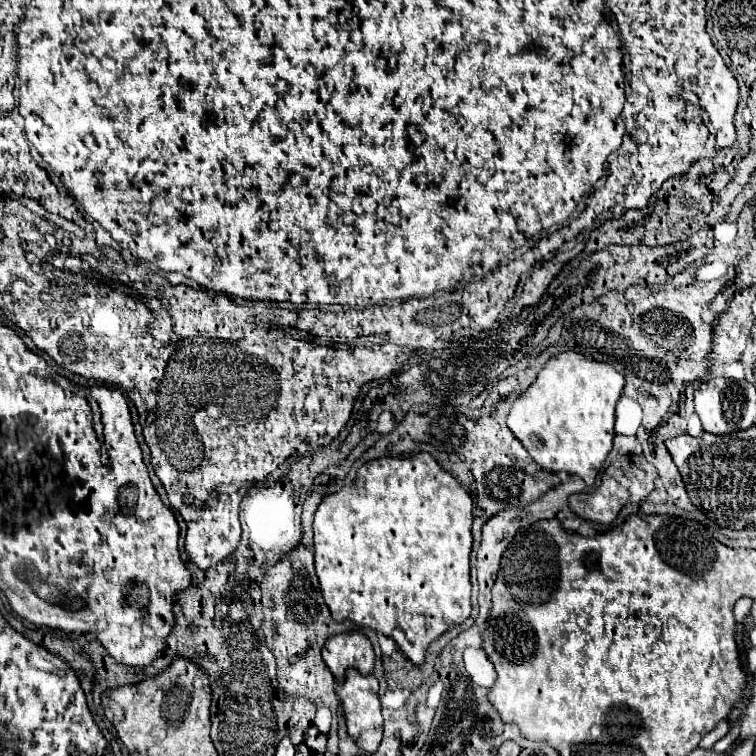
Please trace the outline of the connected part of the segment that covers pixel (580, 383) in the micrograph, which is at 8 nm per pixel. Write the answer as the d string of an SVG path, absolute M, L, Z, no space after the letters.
M565 351L549 359L535 383L513 403L507 425L543 469L575 473L587 485L593 485L613 447L615 405L623 387L625 377L611 365Z

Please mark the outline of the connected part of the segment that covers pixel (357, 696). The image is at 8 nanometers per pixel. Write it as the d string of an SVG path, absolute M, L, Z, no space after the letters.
M347 669L345 683L337 689L337 695L341 699L345 721L347 721L347 733L355 739L355 743L365 749L367 753L375 753L381 735L383 735L383 717L381 717L381 703L379 703L379 683L373 675L361 675L357 669Z

